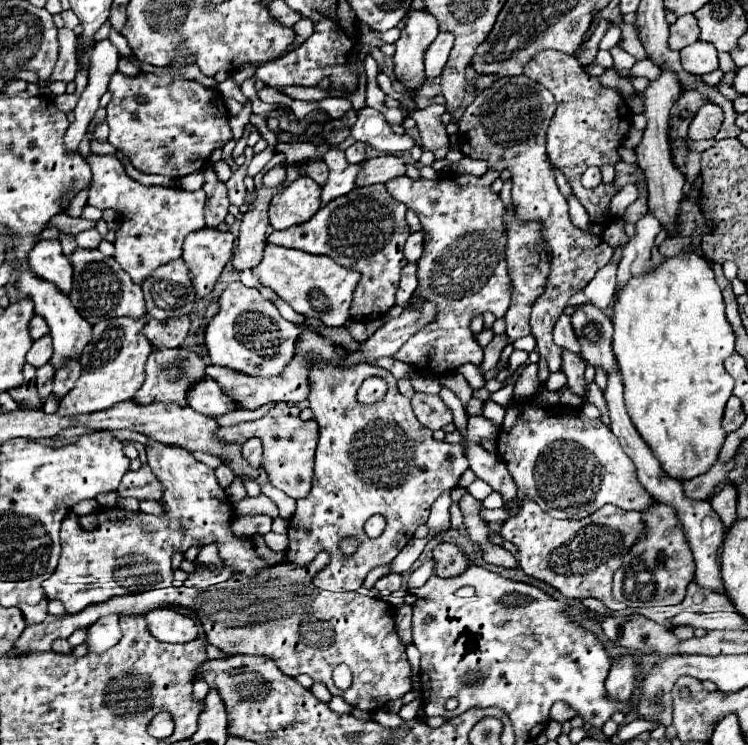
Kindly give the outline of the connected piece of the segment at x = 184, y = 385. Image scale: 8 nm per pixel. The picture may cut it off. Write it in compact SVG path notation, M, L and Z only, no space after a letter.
M162 347L162 349L156 349L156 351L150 353L150 357L146 361L146 381L136 391L134 403L138 403L138 405L150 405L150 403L170 405L170 403L176 403L176 405L186 407L188 405L190 387L196 381L206 377L204 369L206 369L204 359L200 355L196 355L194 351L186 349L186 347L176 347L176 349Z

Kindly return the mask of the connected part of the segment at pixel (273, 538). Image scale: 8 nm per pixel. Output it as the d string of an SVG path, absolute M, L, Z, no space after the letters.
M274 531L266 533L266 535L264 535L264 541L266 541L266 545L268 545L270 549L274 549L274 551L284 551L286 545L288 545L288 537L286 537L286 535L278 535L278 533L274 533Z

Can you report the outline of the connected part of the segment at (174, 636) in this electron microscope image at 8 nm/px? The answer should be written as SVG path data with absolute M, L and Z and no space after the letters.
M170 609L148 611L146 623L152 637L166 643L188 643L198 635L198 627L192 619Z

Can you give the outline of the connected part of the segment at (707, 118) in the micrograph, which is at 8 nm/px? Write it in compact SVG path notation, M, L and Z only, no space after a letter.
M706 103L706 105L696 113L696 117L692 119L688 137L690 137L692 141L716 137L716 133L720 131L722 123L724 123L724 113L722 113L722 109L720 109L716 103Z

